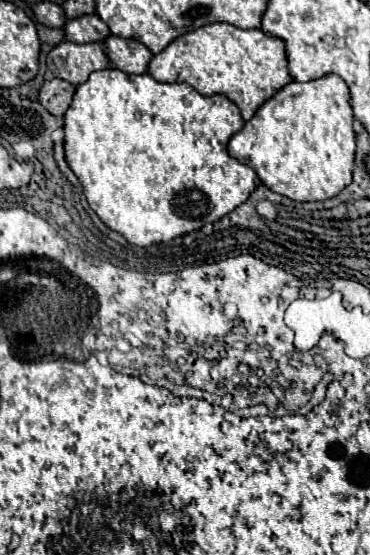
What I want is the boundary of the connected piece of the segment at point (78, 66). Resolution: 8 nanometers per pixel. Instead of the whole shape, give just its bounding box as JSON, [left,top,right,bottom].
[46,40,108,86]

